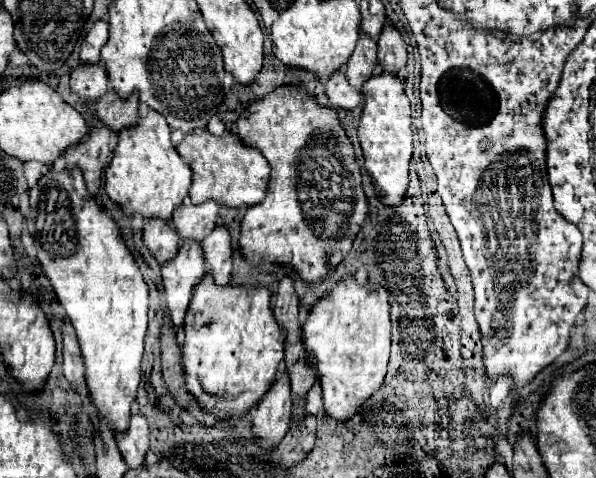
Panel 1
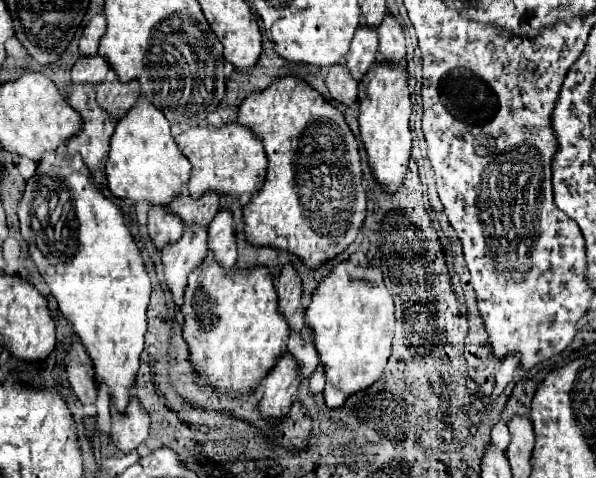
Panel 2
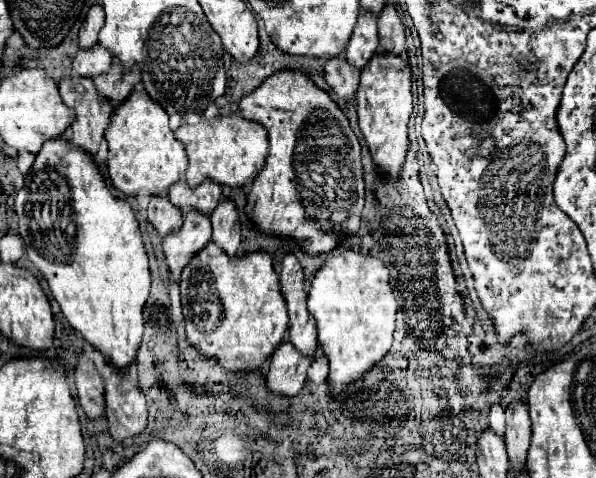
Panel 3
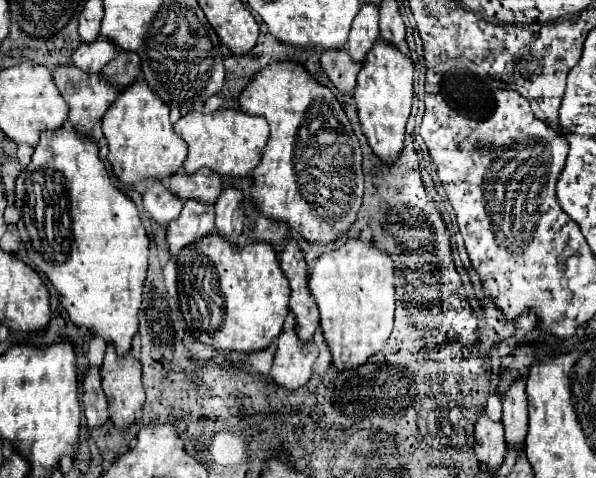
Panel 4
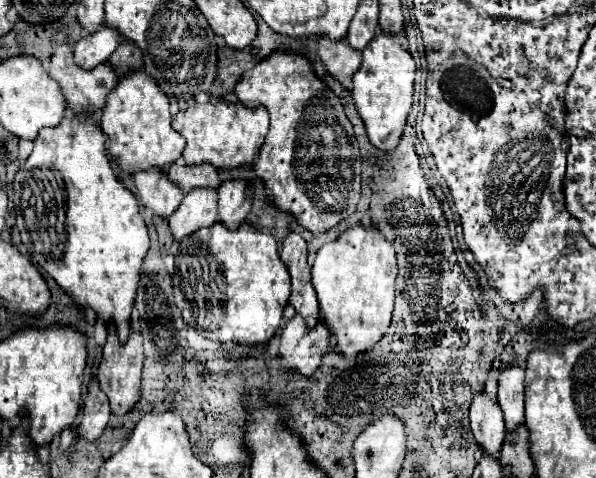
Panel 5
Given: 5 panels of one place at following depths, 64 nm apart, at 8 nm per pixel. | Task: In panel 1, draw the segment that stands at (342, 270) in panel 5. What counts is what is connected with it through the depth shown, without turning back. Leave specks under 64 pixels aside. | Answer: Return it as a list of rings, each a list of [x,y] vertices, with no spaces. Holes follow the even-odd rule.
[[[354,276],[342,278],[328,294],[324,294],[308,312],[308,318],[302,326],[302,340],[306,350],[314,356],[318,378],[324,392],[324,410],[336,418],[344,420],[358,410],[358,406],[376,392],[386,376],[386,366],[390,358],[390,340],[392,340],[392,320],[390,320],[390,302],[388,292],[378,286],[372,290],[372,284],[366,282],[360,286]]]

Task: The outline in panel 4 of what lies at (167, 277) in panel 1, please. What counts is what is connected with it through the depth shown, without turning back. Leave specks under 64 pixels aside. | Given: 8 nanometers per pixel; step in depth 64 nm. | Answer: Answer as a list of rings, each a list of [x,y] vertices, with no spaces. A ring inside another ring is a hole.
[[[186,200],[180,216],[168,224],[170,254],[176,256],[186,244],[210,234],[214,230],[214,218],[214,206],[208,208],[206,204],[196,204],[196,200]]]

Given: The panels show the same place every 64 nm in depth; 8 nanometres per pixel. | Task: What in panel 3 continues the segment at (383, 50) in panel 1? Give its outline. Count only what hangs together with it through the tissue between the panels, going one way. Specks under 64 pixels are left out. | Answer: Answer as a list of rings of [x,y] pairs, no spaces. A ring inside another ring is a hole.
[[[392,4],[384,6],[384,12],[378,16],[378,36],[380,46],[388,52],[402,54],[406,50],[406,38],[404,38],[404,24]]]

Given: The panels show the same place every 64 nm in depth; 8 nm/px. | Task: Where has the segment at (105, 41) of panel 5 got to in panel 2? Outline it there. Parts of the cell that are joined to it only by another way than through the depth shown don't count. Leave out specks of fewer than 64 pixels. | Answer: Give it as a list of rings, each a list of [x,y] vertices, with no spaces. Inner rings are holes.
[[[80,56],[78,62],[72,68],[72,80],[74,82],[90,82],[90,84],[100,84],[108,78],[108,62],[104,56]]]

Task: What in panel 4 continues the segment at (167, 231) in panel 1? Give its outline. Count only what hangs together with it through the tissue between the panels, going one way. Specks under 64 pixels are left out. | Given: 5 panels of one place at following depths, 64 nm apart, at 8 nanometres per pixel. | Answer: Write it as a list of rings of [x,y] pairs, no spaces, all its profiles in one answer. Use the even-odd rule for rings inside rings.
[[[144,180],[142,204],[144,204],[144,210],[158,224],[168,226],[168,222],[180,214],[184,202],[176,200],[176,196],[172,196],[172,192],[168,192],[168,186],[162,180]]]

